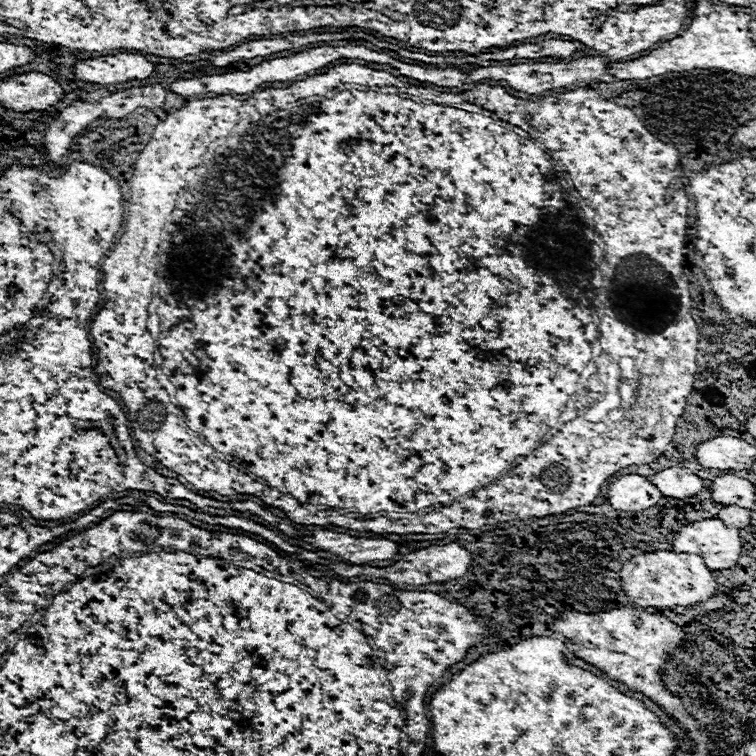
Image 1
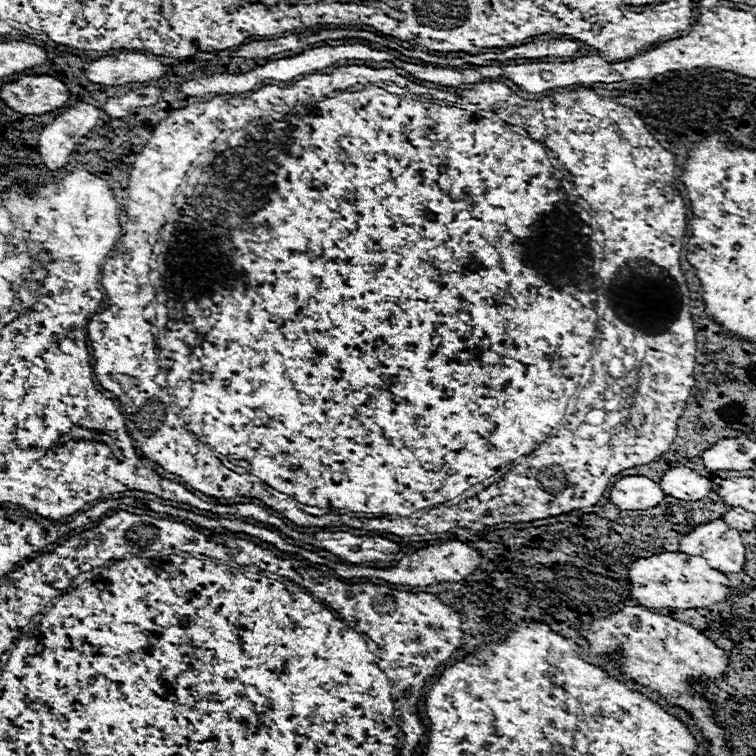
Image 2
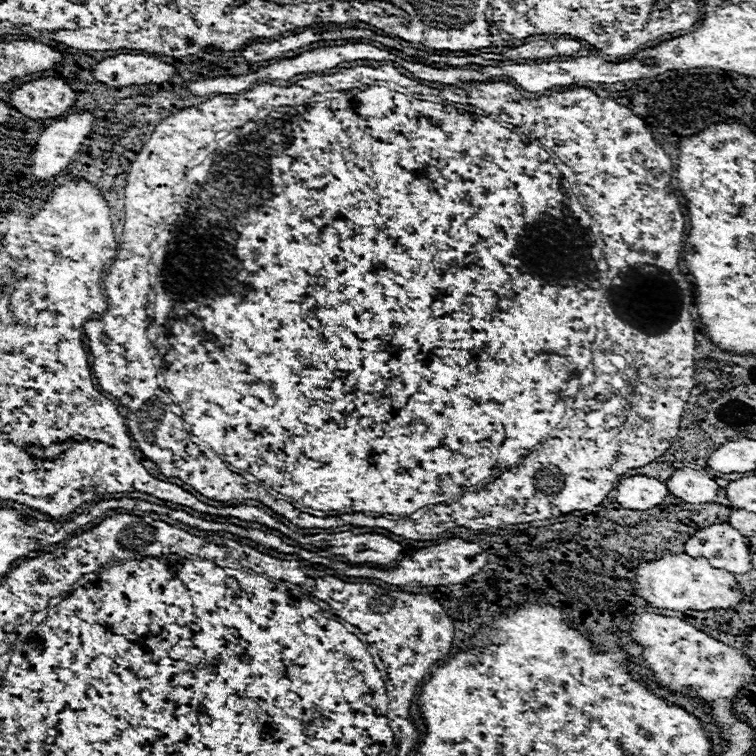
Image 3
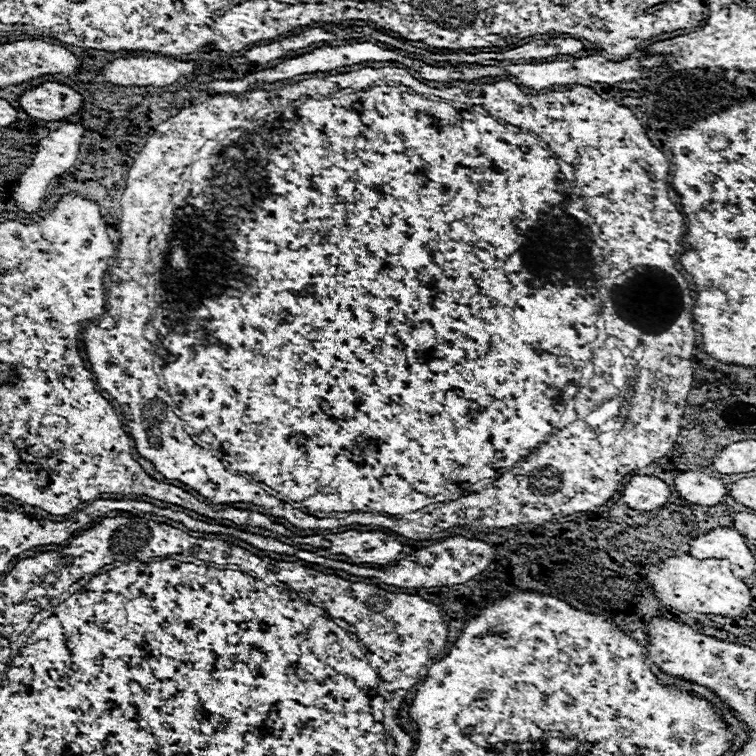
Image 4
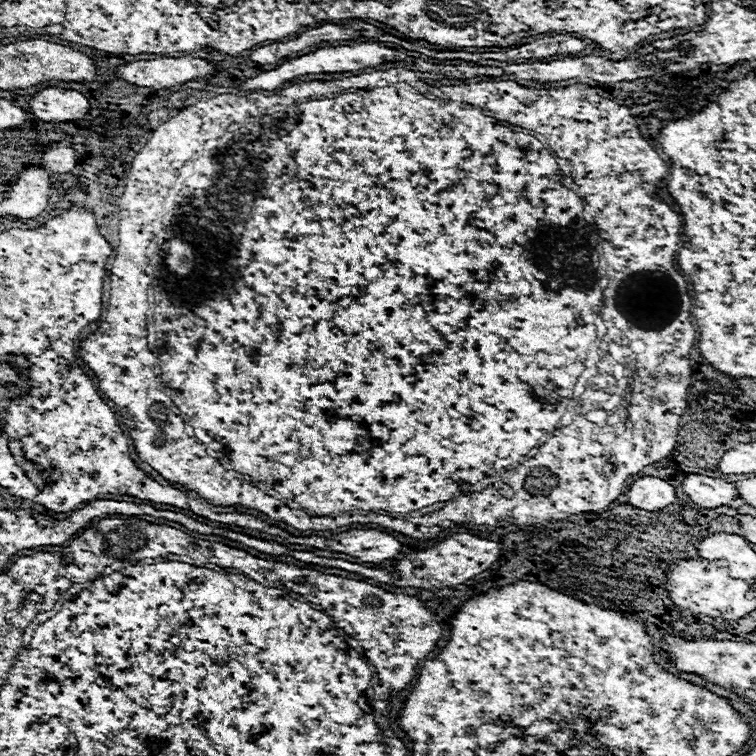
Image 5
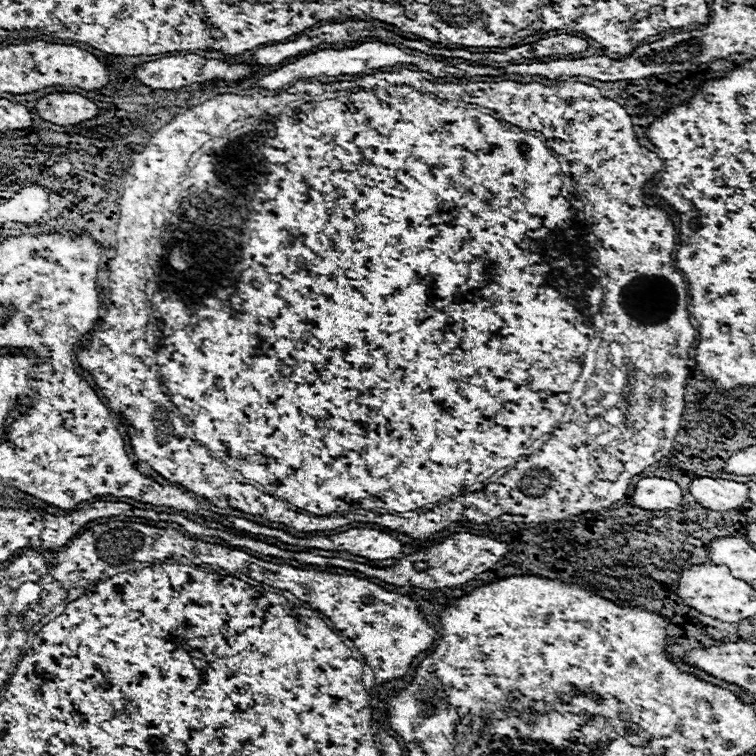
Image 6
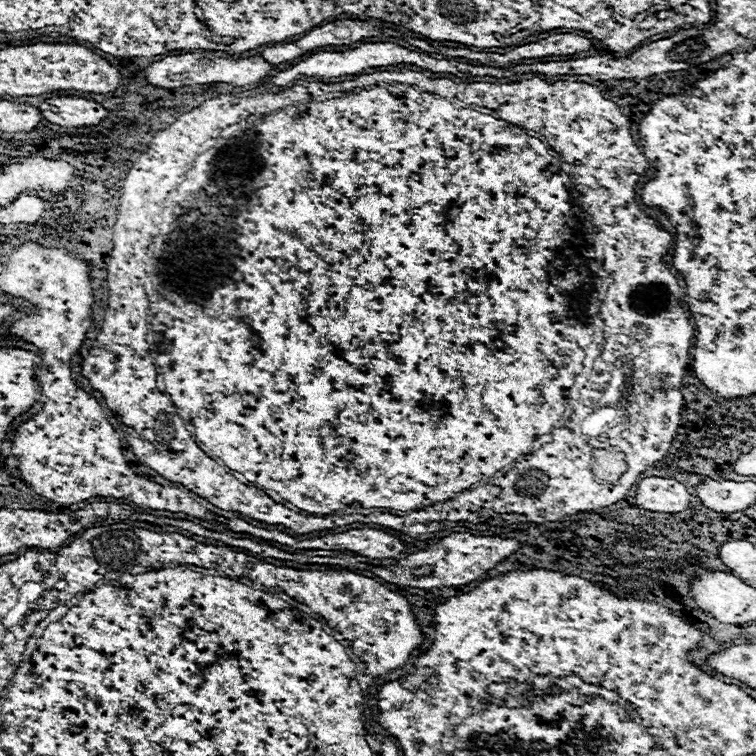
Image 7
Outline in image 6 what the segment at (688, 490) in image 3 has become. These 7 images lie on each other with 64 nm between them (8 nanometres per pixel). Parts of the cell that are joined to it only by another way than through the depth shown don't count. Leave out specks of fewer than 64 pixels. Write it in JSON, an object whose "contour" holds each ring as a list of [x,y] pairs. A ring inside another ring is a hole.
{"contour":[[[696,476],[690,486],[694,500],[708,510],[732,510],[748,500],[748,486],[742,482]]]}

